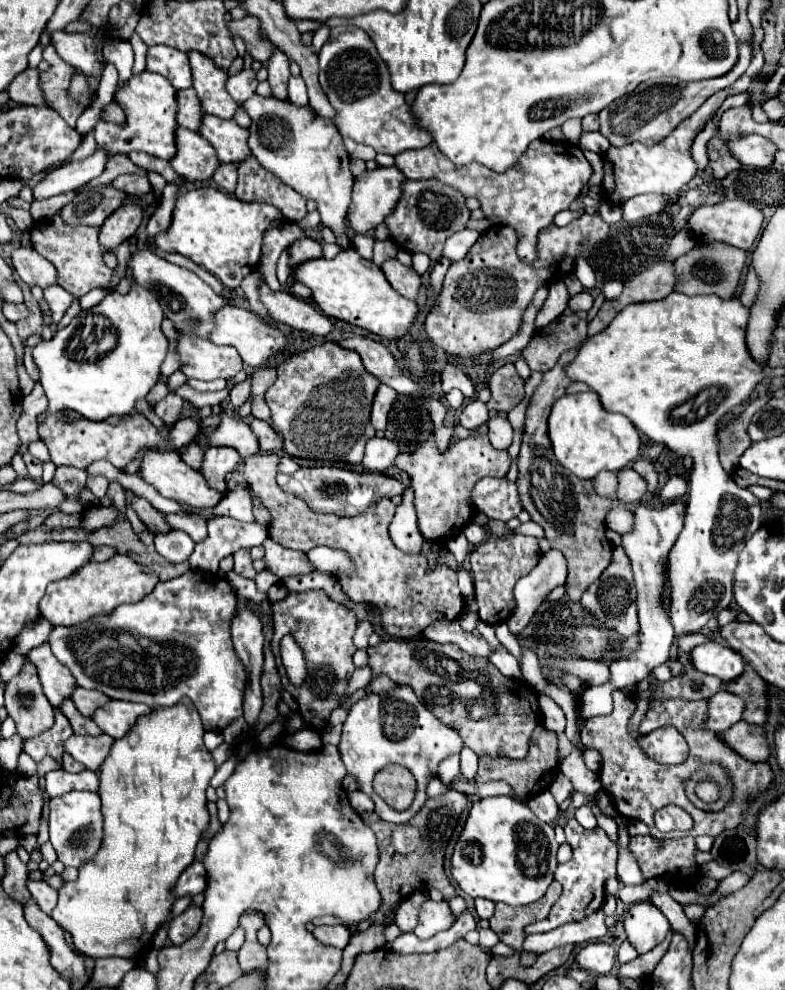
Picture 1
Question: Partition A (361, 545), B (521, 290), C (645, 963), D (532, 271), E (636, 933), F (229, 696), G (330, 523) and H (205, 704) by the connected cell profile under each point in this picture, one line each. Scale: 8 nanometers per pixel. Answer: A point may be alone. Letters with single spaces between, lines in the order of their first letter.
A G
B D
C
E
F H

